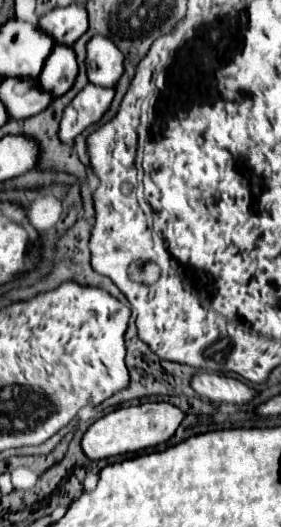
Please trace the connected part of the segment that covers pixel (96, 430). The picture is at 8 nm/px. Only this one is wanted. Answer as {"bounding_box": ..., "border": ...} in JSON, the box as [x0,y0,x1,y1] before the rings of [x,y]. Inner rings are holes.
{"bounding_box":[82,402,186,460],"border":[[[146,402],[146,404],[138,404],[138,406],[118,408],[106,416],[102,416],[88,428],[88,432],[82,438],[82,450],[90,460],[100,460],[100,458],[110,458],[110,456],[118,456],[118,454],[154,448],[158,444],[168,442],[174,436],[176,428],[182,424],[184,416],[186,414],[170,402]]]}

